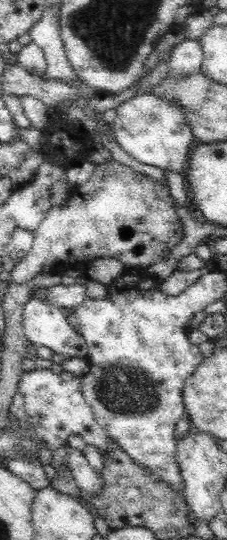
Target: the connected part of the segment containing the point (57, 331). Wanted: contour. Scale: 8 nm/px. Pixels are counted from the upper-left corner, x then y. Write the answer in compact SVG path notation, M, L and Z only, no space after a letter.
M33 296L26 302L22 314L24 335L36 346L46 346L54 354L87 359L89 349L82 336L67 322L67 311Z

